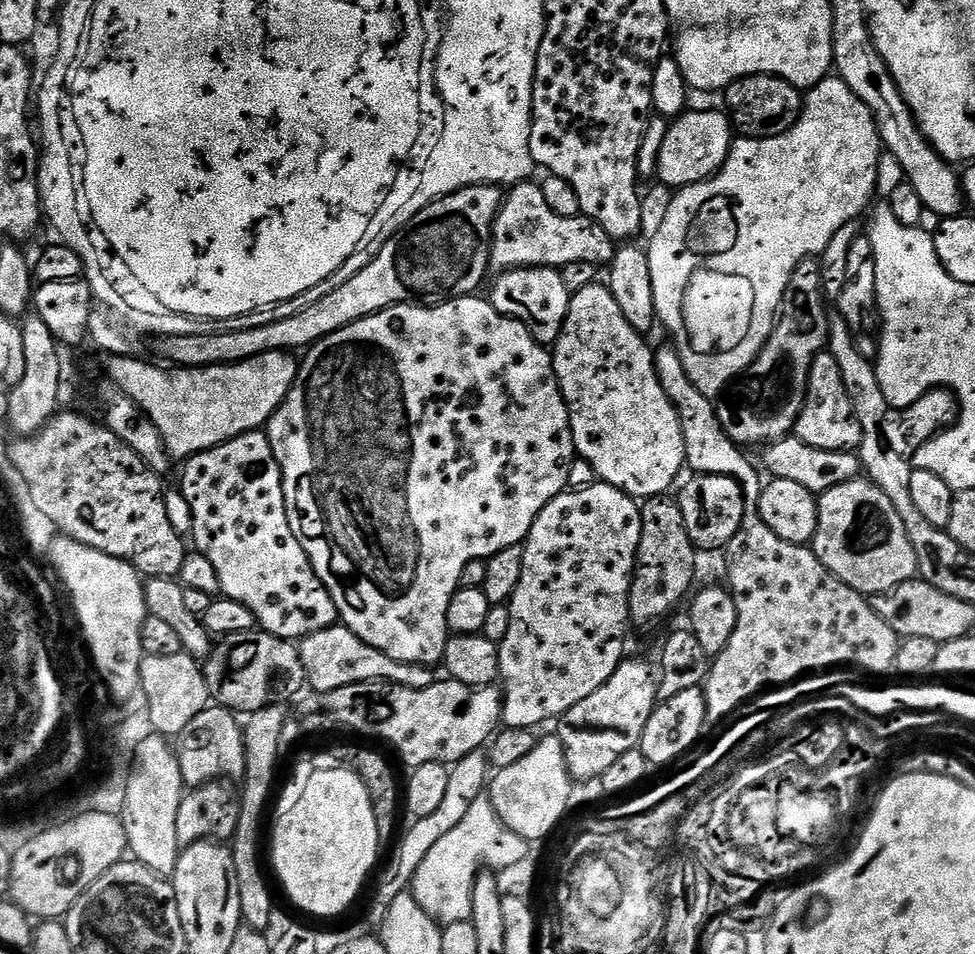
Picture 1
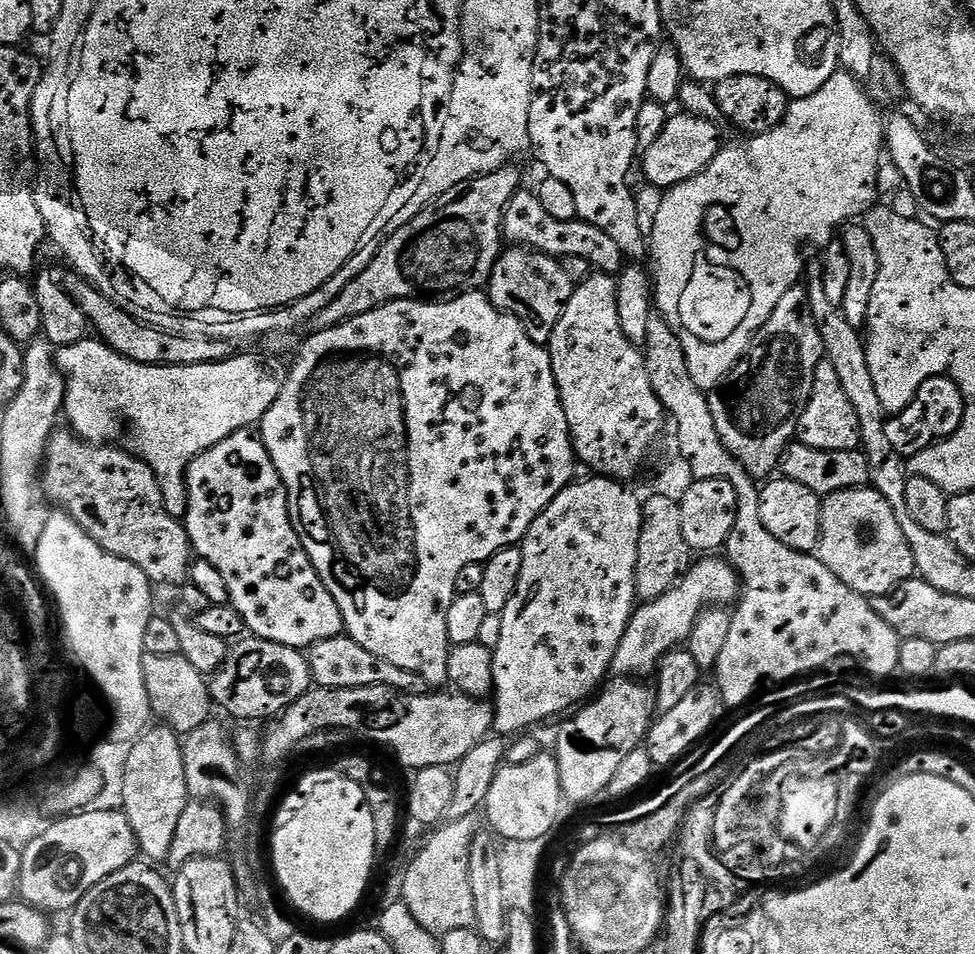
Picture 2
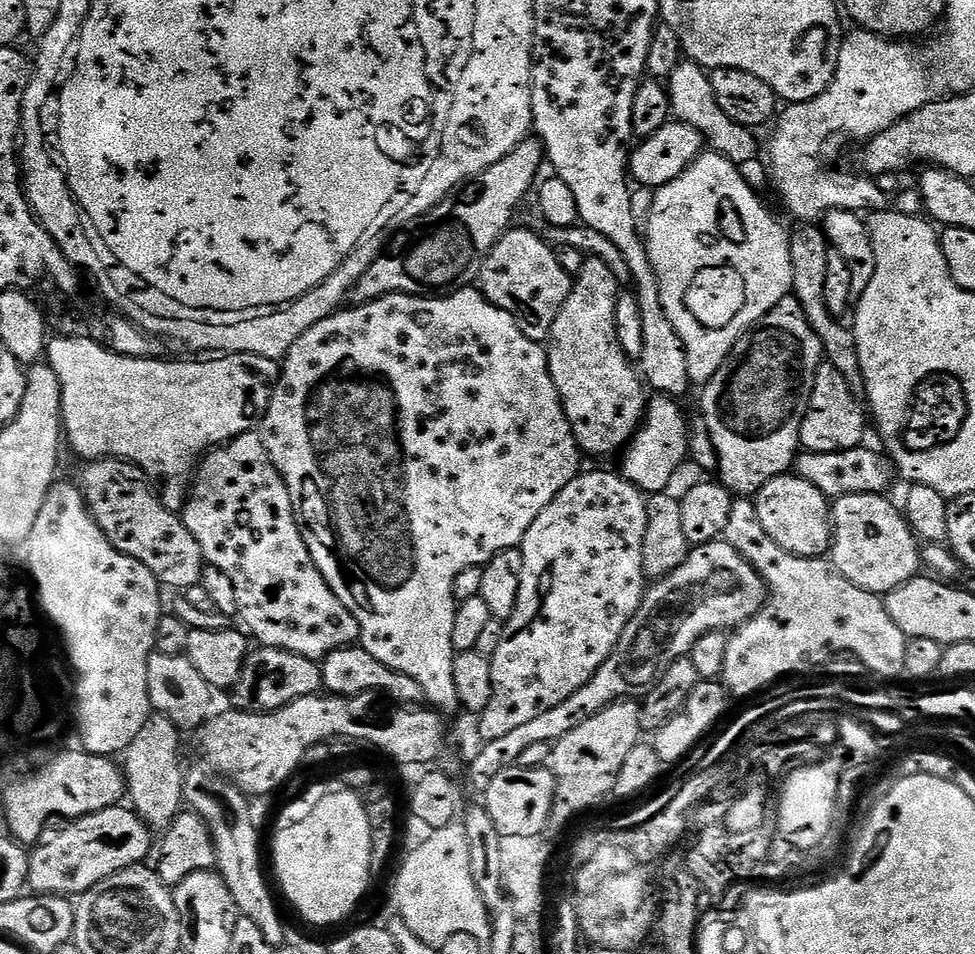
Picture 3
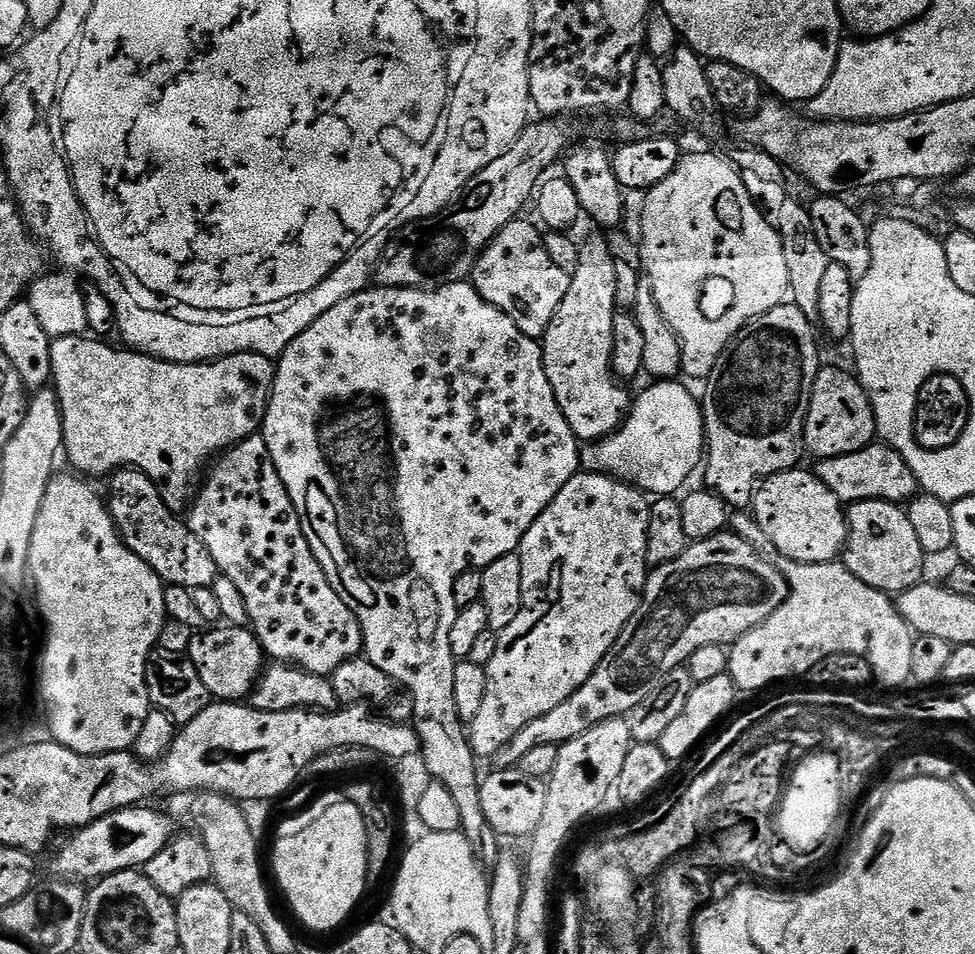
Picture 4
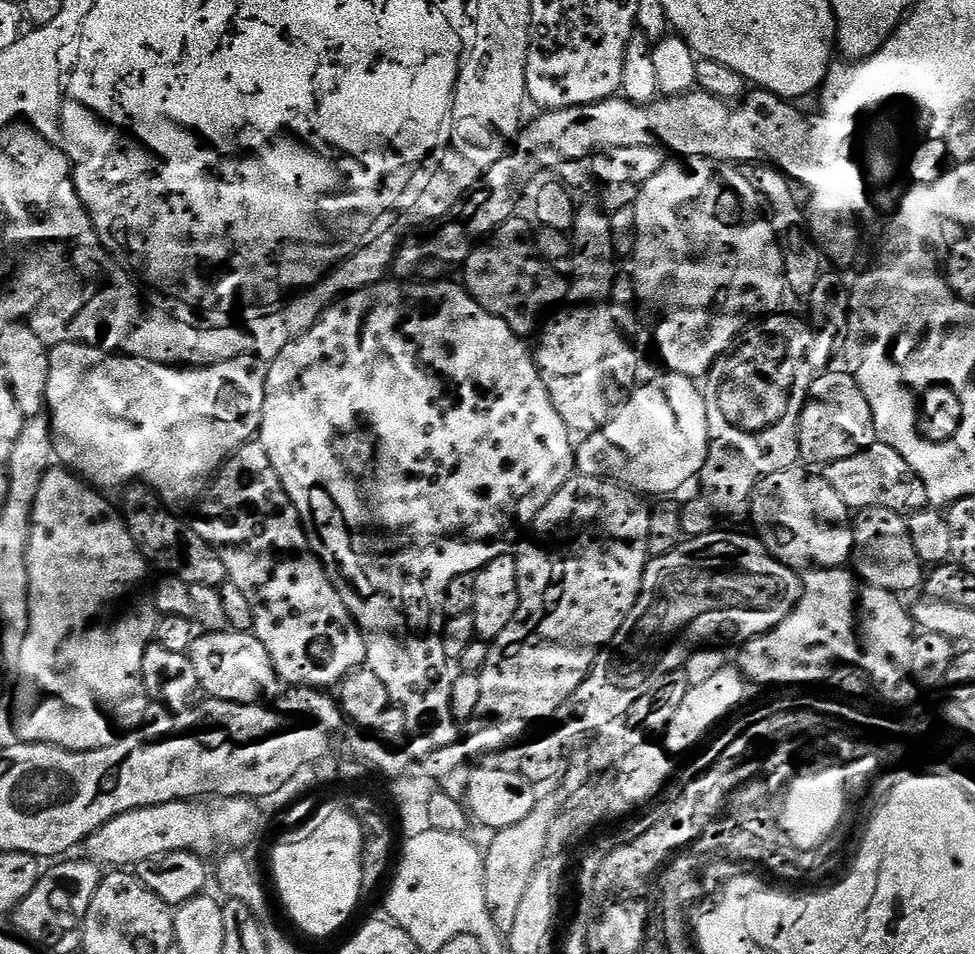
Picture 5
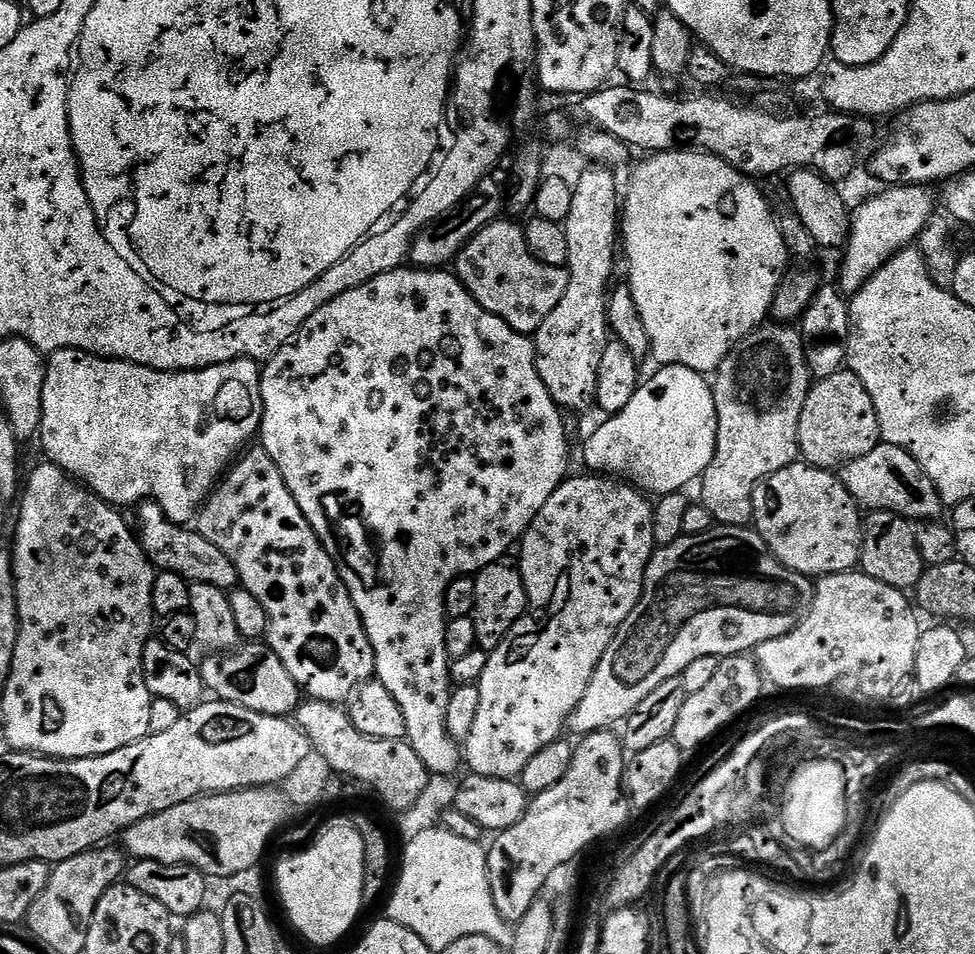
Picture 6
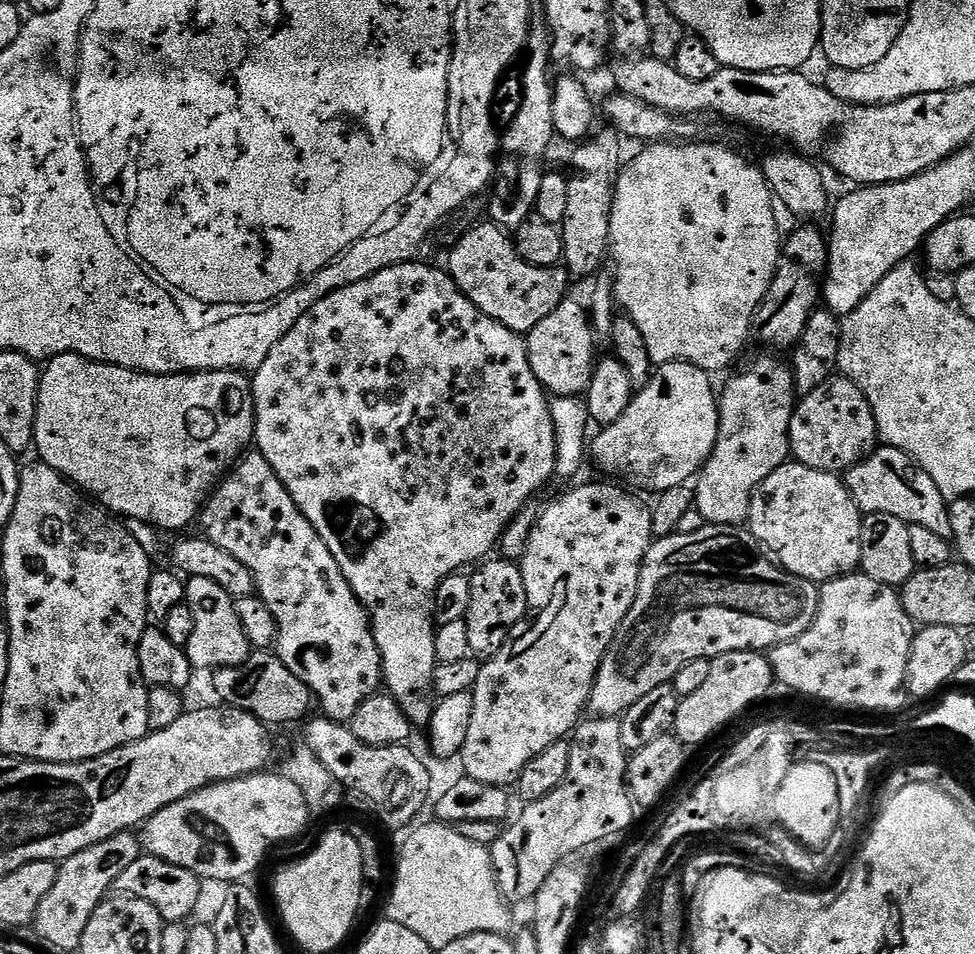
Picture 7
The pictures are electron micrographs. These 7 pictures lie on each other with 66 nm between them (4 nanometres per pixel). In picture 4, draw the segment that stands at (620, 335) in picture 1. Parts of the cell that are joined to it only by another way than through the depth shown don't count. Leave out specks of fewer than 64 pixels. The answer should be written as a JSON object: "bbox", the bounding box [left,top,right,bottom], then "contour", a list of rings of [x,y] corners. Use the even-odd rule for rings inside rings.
{"bbox":[542,236,630,441],"contour":[[[592,236],[580,244],[578,254],[578,270],[571,273],[570,290],[566,290],[566,298],[562,298],[562,306],[554,314],[546,334],[542,338],[544,349],[544,369],[546,378],[550,378],[550,386],[554,390],[554,398],[575,434],[577,441],[600,441],[611,435],[624,422],[630,409],[630,396],[623,383],[612,373],[612,351],[614,350],[614,318],[616,307],[616,262],[608,244],[600,236]]]}

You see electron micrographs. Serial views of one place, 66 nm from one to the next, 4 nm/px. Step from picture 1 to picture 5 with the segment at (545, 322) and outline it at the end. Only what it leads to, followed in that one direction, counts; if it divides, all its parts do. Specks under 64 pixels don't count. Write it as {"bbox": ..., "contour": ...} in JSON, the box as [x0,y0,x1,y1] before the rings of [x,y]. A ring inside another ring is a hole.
{"bbox":[462,214,569,338],"contour":[[[513,214],[496,227],[491,236],[477,243],[462,265],[463,287],[487,312],[502,318],[525,338],[531,337],[531,332],[533,335],[541,327],[547,308],[555,309],[567,297],[569,286],[565,273],[555,272],[536,253],[534,228],[529,224],[520,214]]]}

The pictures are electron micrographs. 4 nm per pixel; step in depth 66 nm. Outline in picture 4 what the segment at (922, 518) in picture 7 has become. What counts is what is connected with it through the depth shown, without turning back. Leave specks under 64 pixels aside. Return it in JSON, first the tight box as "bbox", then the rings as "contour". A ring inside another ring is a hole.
{"bbox":[814,442,917,505],"contour":[[[873,442],[854,454],[838,458],[826,458],[814,468],[818,479],[845,505],[856,504],[859,500],[885,500],[891,504],[903,505],[917,495],[916,476],[906,461],[883,442]]]}

